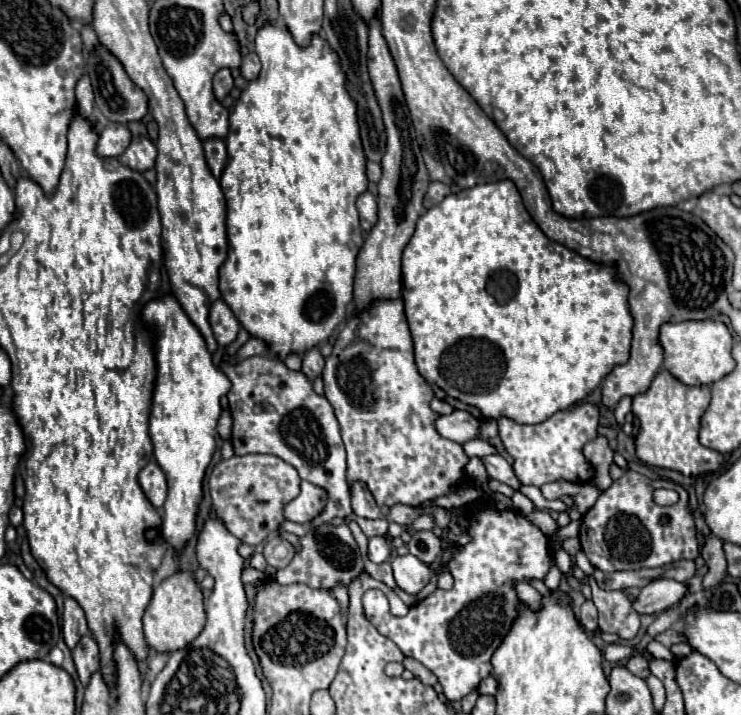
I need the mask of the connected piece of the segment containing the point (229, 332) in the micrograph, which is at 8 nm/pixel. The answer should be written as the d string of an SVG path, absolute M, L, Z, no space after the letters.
M216 300L210 308L210 326L214 330L214 336L218 340L220 346L228 346L230 342L236 340L236 334L240 330L240 324L236 320L236 316L232 314L230 306L224 300Z

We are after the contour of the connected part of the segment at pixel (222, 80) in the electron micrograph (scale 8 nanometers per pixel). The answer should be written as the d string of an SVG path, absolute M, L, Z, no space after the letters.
M220 68L216 74L214 74L214 94L218 100L222 100L230 88L234 86L234 80L232 80L232 72L230 68Z

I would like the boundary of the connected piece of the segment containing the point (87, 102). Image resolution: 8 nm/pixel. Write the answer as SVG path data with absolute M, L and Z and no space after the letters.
M84 74L78 80L76 98L78 98L78 110L82 118L90 118L94 108L94 94L88 74Z

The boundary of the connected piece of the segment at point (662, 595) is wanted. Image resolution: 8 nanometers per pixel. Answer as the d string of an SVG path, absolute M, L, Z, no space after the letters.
M668 578L654 580L648 586L640 590L640 596L634 598L632 608L642 616L642 614L656 614L666 610L668 606L676 604L682 600L686 594L686 586Z

